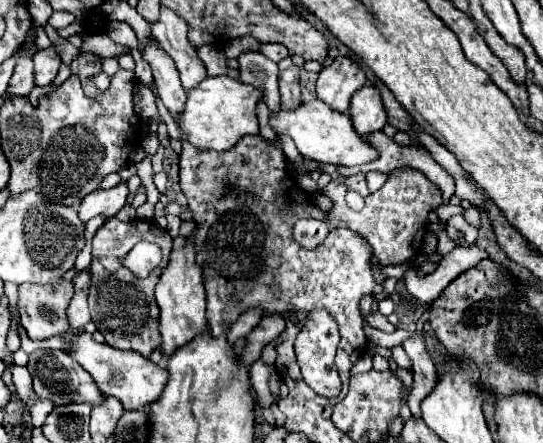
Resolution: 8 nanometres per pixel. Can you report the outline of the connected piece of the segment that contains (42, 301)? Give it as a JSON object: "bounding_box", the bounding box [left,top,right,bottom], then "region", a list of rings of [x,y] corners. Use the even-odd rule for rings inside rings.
{"bounding_box":[19,282,73,340],"region":[[[59,282],[37,286],[23,284],[19,286],[19,310],[21,326],[25,328],[31,340],[47,340],[65,332],[65,308],[73,296],[71,282]]]}

